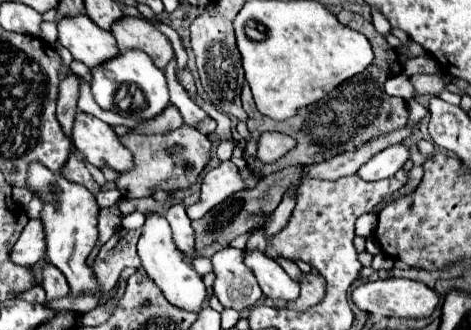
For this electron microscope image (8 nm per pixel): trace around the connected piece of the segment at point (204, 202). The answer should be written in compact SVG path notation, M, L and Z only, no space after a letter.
M222 161L220 167L210 169L202 179L202 195L200 201L186 207L188 217L200 219L204 217L214 205L222 203L228 195L244 189L244 181L238 173L238 167L232 161Z

